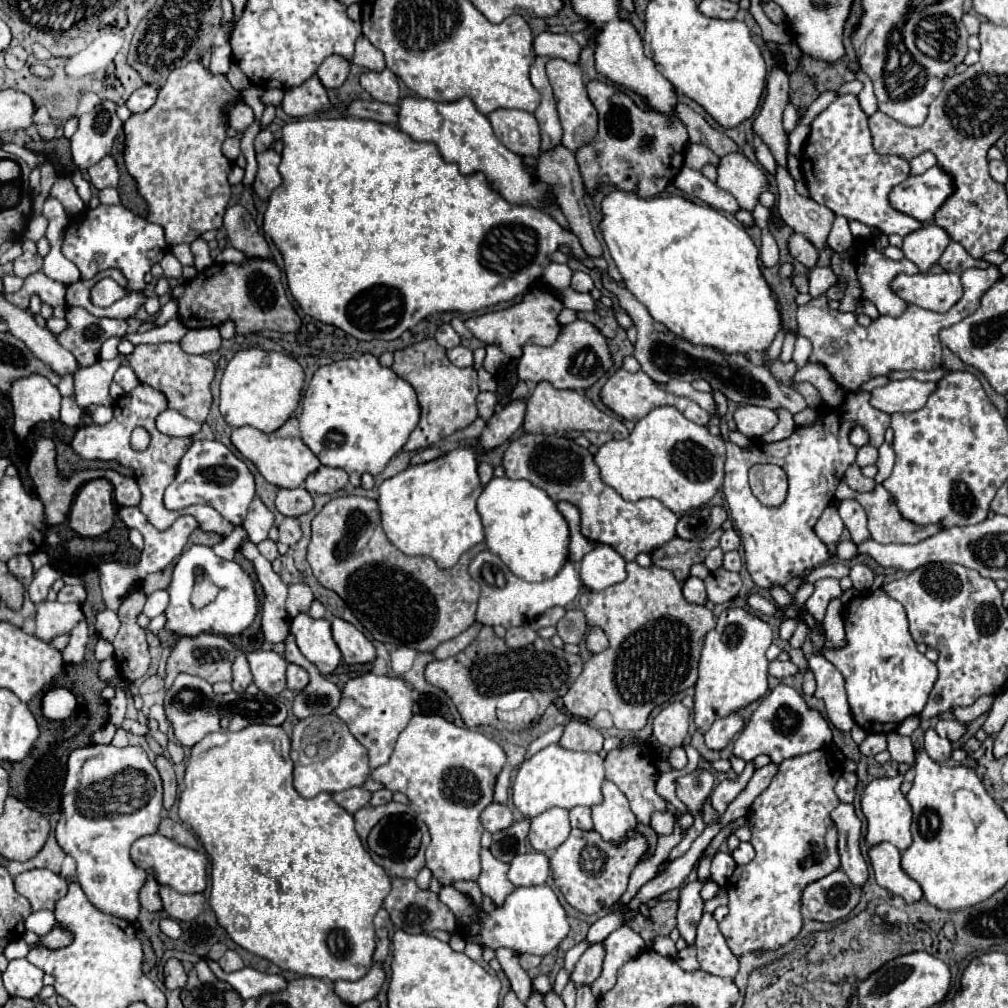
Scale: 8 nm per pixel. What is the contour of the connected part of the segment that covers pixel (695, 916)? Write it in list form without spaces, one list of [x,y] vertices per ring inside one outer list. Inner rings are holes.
[[[689,882],[681,888],[679,896],[679,912],[677,912],[677,930],[681,938],[685,938],[687,946],[693,946],[693,936],[697,930],[697,920],[703,916],[703,900],[699,896],[703,882]]]

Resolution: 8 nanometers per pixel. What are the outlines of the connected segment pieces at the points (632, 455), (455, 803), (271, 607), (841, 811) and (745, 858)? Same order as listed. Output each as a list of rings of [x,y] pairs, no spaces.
[[[673,406],[651,410],[637,422],[629,438],[605,442],[595,454],[601,480],[615,488],[625,500],[657,498],[675,514],[699,508],[713,498],[723,484],[723,460],[723,438],[713,436],[705,426],[687,420]]]
[[[413,714],[407,728],[397,738],[391,760],[371,772],[371,778],[381,782],[387,790],[403,792],[409,798],[411,808],[427,824],[431,832],[431,844],[425,850],[425,866],[433,872],[439,884],[451,886],[453,882],[459,882],[459,880],[479,878],[481,874],[479,838],[483,832],[479,814],[487,804],[493,802],[493,786],[503,764],[505,764],[503,748],[497,742],[489,740],[485,734],[471,728],[459,728],[453,722],[447,722],[443,716]]]
[[[243,540],[241,554],[253,562],[257,580],[263,586],[263,602],[261,602],[261,628],[265,634],[265,640],[269,642],[283,642],[289,634],[291,618],[285,612],[285,600],[287,600],[287,586],[281,582],[281,578],[271,570],[271,562],[265,560],[257,546],[251,540]]]
[[[839,804],[831,818],[839,830],[839,856],[841,868],[851,878],[855,886],[865,884],[867,880],[868,862],[861,856],[859,840],[861,840],[861,820],[855,816],[853,804]]]
[[[741,842],[739,848],[731,856],[733,856],[733,860],[737,864],[747,864],[747,862],[751,862],[755,858],[755,848],[751,846],[751,842]]]

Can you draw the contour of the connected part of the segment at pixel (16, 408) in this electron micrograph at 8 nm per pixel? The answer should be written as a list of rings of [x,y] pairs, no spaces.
[[[41,374],[17,378],[11,384],[14,433],[23,440],[37,424],[59,418],[59,390]]]

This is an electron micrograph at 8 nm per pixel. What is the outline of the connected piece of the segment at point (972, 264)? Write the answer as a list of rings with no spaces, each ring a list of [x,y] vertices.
[[[951,242],[951,244],[945,248],[943,256],[939,258],[939,264],[941,264],[943,268],[947,268],[949,272],[955,272],[955,274],[965,272],[967,268],[985,269],[991,265],[987,261],[971,258],[971,256],[967,254],[967,250],[965,250],[959,242]]]

